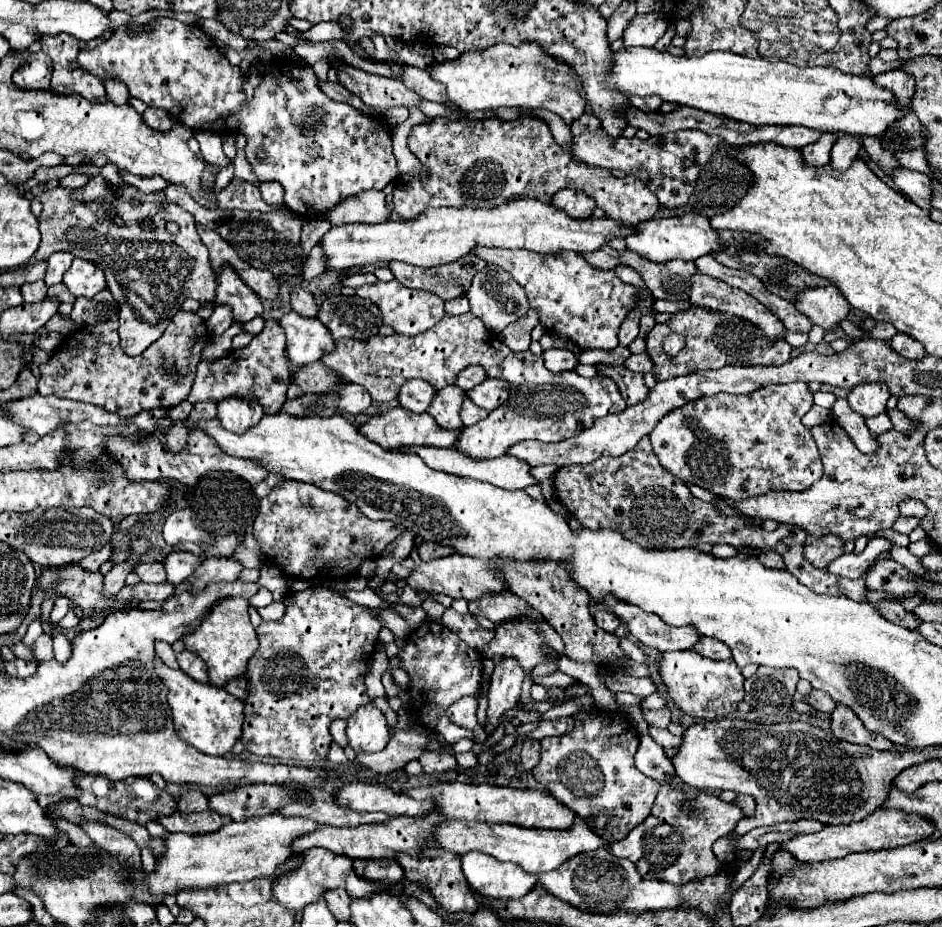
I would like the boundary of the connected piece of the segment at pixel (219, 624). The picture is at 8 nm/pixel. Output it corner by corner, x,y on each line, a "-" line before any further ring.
244,598
222,600
202,618
202,624
184,638
184,644
190,652
198,654
206,662
208,682
212,686
222,688
232,678
242,678
248,668
248,660
258,650
258,638
248,616
248,602

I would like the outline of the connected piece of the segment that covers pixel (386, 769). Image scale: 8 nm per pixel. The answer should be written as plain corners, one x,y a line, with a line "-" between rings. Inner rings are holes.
396,730
384,750
376,754
356,754
352,764
356,768
366,768
374,774
390,774
402,770
408,762
418,760
422,756
426,740
428,738
424,734
418,734
416,730

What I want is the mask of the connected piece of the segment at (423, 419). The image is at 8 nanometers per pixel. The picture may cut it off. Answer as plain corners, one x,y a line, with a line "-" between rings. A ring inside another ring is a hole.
400,406
388,408
384,414
374,416
370,422
362,424
360,434
368,436
372,442
378,442
386,450
398,450
402,446
438,446
438,448
452,448
456,446
456,438
460,438
460,430
444,430
438,426
438,422
424,414
416,414
410,410
404,410

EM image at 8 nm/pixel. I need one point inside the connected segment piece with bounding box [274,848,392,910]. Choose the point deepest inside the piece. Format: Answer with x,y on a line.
321,870

